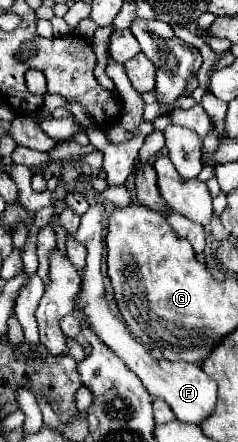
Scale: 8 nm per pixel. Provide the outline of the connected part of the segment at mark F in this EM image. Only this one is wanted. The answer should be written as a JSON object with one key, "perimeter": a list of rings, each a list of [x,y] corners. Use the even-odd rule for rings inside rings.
{"perimeter":[[[94,203],[82,215],[82,223],[80,223],[78,231],[74,233],[74,239],[78,239],[80,243],[84,243],[88,247],[82,293],[76,299],[76,305],[84,307],[84,313],[88,317],[92,329],[96,331],[96,335],[102,339],[102,343],[106,343],[128,365],[128,369],[140,377],[140,381],[144,383],[144,387],[148,389],[148,393],[152,397],[164,399],[172,407],[176,419],[180,419],[184,423],[200,425],[204,419],[208,419],[208,415],[212,415],[212,409],[216,409],[216,381],[210,379],[194,363],[166,361],[166,359],[156,361],[150,355],[150,349],[144,347],[140,341],[136,341],[128,333],[124,321],[110,313],[108,301],[104,299],[104,285],[102,285],[102,275],[100,275],[100,259],[102,259],[102,249],[104,249],[104,219],[106,219],[106,207],[102,203]]]}

